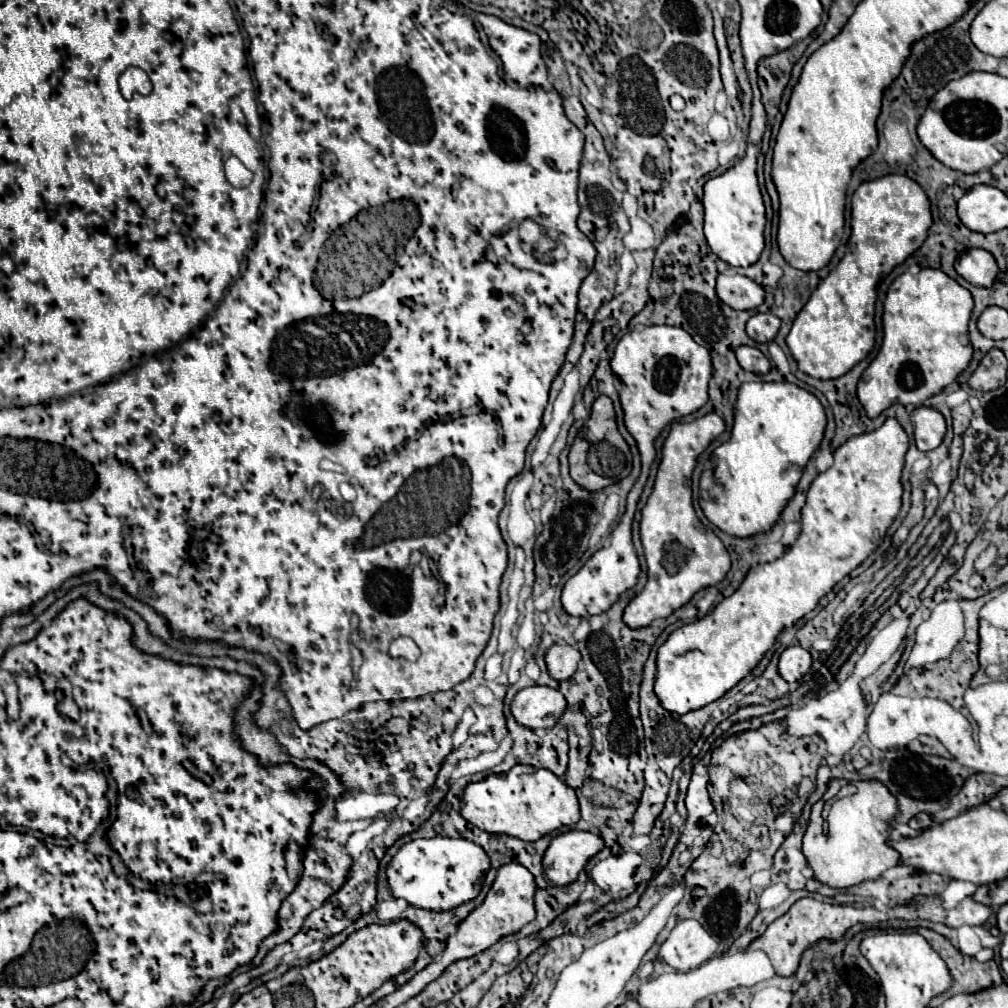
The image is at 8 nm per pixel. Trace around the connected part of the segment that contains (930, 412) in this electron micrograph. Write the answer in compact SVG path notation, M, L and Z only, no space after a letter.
M917 406L913 412L913 420L915 420L915 444L917 444L917 448L921 452L935 450L943 442L943 436L947 432L943 414L937 412L935 408Z

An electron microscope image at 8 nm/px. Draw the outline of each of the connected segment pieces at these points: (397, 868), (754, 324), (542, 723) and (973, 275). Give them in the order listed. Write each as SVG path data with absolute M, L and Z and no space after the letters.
M435 836L435 838L419 838L419 840L411 840L403 844L387 868L387 878L389 878L389 888L395 898L403 898L409 904L417 908L425 908L425 910L453 910L473 900L479 894L483 886L483 878L489 868L491 868L489 856L479 844L469 842L465 838L453 840L453 838Z
M755 314L747 322L747 336L755 342L771 342L779 332L781 320L773 314Z
M531 686L517 692L511 712L515 720L531 730L553 728L557 720L563 716L567 708L567 700L559 690L549 686Z
M981 248L967 250L955 262L955 270L967 282L971 282L975 286L983 286L983 288L989 288L999 272L995 258L987 250L981 250Z

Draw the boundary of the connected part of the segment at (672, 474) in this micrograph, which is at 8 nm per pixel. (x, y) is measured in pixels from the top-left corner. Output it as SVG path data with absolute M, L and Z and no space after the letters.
M705 414L687 424L673 424L663 444L663 460L655 478L653 492L641 512L641 542L645 548L649 580L639 596L635 596L623 614L629 628L649 626L655 618L667 618L677 608L687 604L695 592L707 586L715 586L725 578L731 568L729 552L723 542L707 530L695 510L691 498L691 486L683 476L691 476L699 454L725 430L725 422L717 414Z

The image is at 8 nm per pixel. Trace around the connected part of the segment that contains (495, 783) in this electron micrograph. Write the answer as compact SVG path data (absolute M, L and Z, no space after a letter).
M517 764L507 772L505 780L491 774L483 782L469 784L463 792L461 814L467 822L489 834L509 834L521 840L539 840L561 826L573 826L579 820L579 800L575 790L553 772Z

